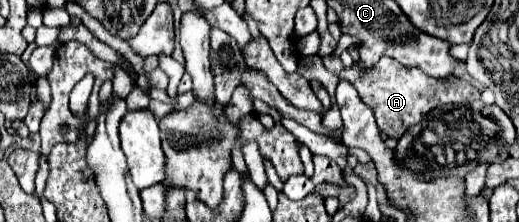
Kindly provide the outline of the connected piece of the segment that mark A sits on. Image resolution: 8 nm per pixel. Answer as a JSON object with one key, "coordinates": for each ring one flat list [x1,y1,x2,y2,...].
{"coordinates":[[383,57,375,67,363,69,363,71,359,71,359,67,353,63,353,67,343,69,339,73,339,79,355,85,363,103,371,107,379,129,387,137,395,137,395,139,401,137,411,125,417,125,437,105,471,103,479,99,479,89,475,89,471,83,455,75,447,79,433,79,425,75,421,69,409,69,391,57]]}

